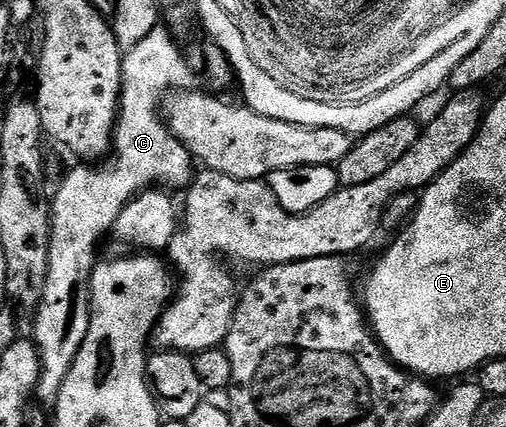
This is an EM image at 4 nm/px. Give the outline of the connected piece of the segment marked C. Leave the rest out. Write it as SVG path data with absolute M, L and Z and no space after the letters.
M159 23L148 36L134 41L131 49L125 50L122 100L118 123L114 127L112 152L97 167L79 164L79 169L72 170L59 183L58 190L53 190L48 275L42 298L33 314L32 334L40 359L36 401L43 410L53 410L58 404L60 387L64 387L64 379L68 379L68 371L72 371L72 363L88 335L90 277L100 261L100 257L94 254L98 240L113 230L126 204L139 193L154 186L170 191L181 190L194 180L196 162L176 139L160 112L171 90L193 86L190 84L194 81L194 73L177 44L179 42L169 28Z

